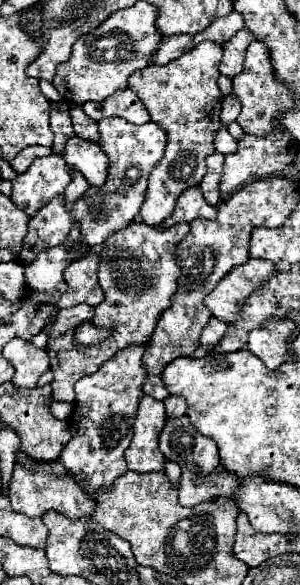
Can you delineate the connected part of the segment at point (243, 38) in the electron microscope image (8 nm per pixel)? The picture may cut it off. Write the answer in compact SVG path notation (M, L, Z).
M240 30L238 34L232 36L232 40L228 40L224 44L224 58L220 62L220 74L228 76L228 78L234 78L244 70L246 48L252 40L256 40L256 38L250 30Z

